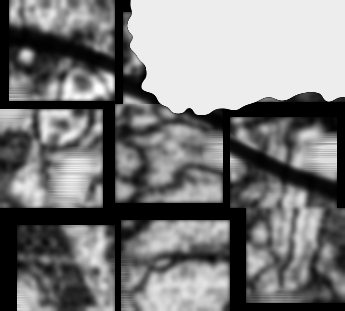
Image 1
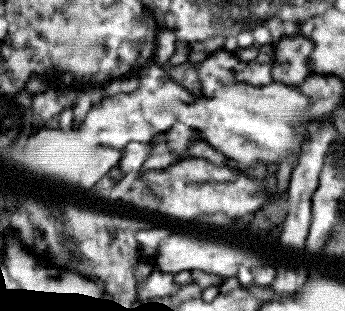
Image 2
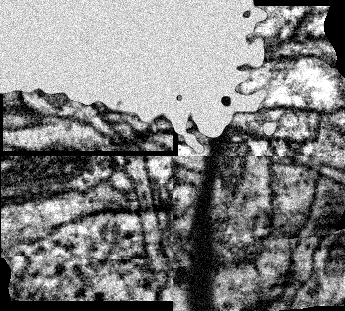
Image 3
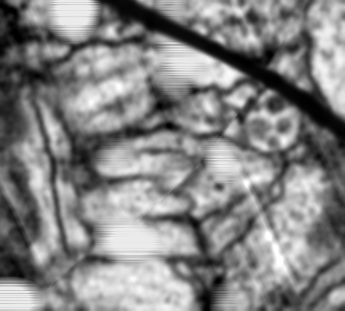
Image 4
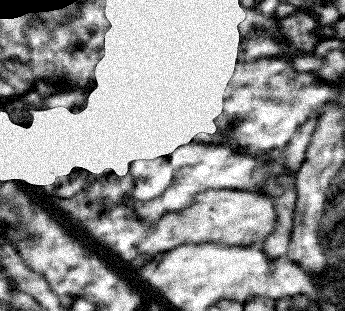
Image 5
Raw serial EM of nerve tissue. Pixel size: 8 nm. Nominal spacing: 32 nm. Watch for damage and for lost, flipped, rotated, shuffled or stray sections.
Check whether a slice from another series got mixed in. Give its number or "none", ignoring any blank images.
3

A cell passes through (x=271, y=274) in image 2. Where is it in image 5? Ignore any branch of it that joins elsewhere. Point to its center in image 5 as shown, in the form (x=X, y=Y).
(x=231, y=310)

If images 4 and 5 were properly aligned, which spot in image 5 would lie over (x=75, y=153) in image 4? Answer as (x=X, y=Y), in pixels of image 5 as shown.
(x=275, y=165)

